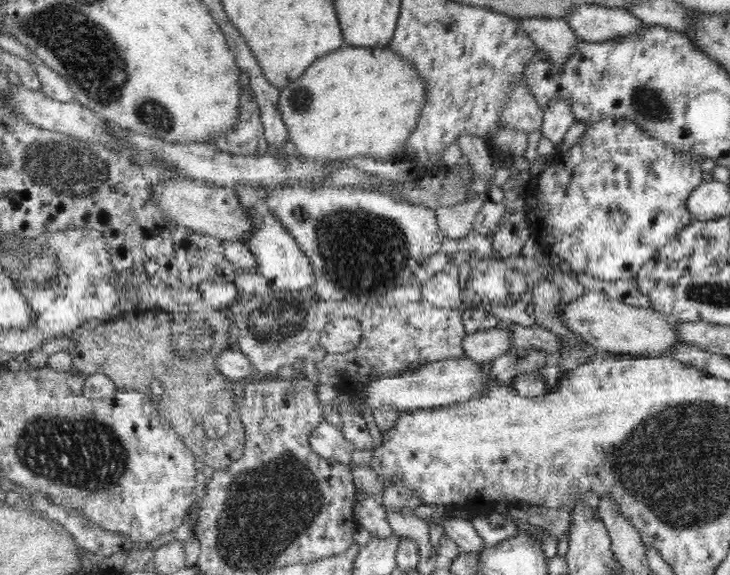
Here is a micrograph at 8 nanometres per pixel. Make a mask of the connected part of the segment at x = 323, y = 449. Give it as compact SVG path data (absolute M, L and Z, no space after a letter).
M322 420L316 430L311 432L311 449L322 458L334 459L344 465L350 465L355 451L354 444L348 442L340 425Z

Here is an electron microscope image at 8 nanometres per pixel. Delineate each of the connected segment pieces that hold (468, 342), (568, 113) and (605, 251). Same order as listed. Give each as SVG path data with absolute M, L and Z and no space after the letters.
M492 327L464 335L461 344L463 354L476 364L483 364L510 349L508 337L505 327Z
M556 100L548 104L546 112L543 114L542 124L540 125L540 134L548 138L555 148L558 148L568 132L568 128L575 123L569 102Z
M606 118L592 123L564 157L555 155L552 163L526 184L521 193L526 204L522 212L538 244L563 260L571 271L584 272L604 284L632 278L640 265L651 259L676 230L694 221L684 203L688 193L702 182L699 167L702 159L688 153L674 154L663 142L650 138L635 124Z

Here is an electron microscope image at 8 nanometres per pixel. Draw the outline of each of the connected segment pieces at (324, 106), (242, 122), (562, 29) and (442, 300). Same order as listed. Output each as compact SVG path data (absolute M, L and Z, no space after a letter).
M341 47L336 51L330 52L328 55L314 61L304 72L296 78L291 84L280 89L277 111L280 113L280 118L287 130L288 140L292 142L298 154L306 161L314 163L326 163L336 160L346 162L350 158L358 155L373 157L377 160L385 160L388 158L396 158L402 153L401 144L408 138L409 132L413 129L416 120L418 120L421 106L423 105L424 81L417 78L418 74L414 72L409 62L404 62L398 55L394 55L388 48L368 49L368 48L353 48Z
M248 88L240 90L236 110L233 127L215 137L208 137L204 143L232 157L262 157L272 154L265 139L257 98Z
M519 18L518 28L528 35L528 39L537 48L544 50L560 67L560 71L567 59L574 54L574 46L580 42L578 36L574 35L574 29L570 29L564 19Z
M448 266L420 284L421 299L438 308L460 307L461 286L458 283L459 269Z

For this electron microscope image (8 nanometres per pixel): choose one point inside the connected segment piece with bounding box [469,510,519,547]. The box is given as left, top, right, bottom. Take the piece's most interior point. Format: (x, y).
(491, 527)

